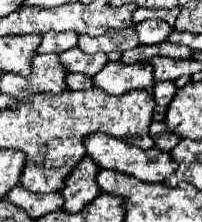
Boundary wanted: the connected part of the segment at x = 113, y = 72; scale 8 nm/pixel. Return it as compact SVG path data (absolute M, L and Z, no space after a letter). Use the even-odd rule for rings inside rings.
M109 61L95 77L95 85L109 95L123 95L133 89L153 89L153 67L147 61L125 65L121 61Z

